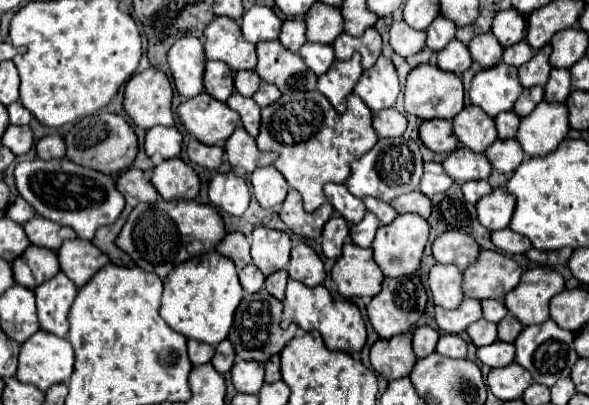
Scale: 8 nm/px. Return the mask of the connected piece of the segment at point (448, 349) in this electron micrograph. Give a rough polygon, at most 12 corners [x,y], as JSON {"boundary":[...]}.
{"boundary":[[443,332],[437,352],[447,358],[465,358],[467,342],[459,334]]}

